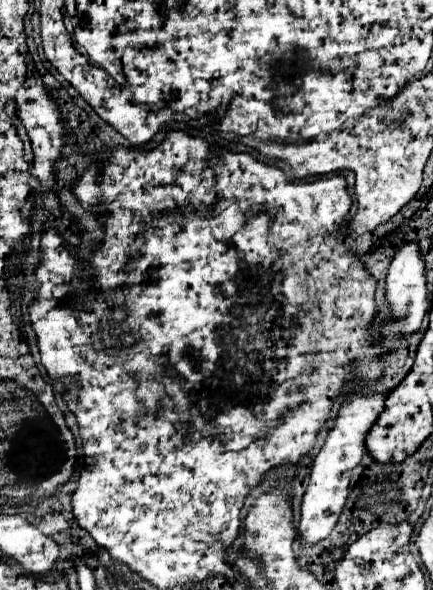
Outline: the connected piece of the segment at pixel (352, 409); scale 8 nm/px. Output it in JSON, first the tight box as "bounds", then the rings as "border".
{"bounds":[298,390,386,546],"border":[[[360,390],[348,396],[346,404],[340,408],[340,414],[336,418],[336,426],[330,430],[328,440],[320,454],[314,458],[310,482],[306,488],[306,494],[302,498],[302,518],[298,526],[298,536],[304,544],[314,546],[320,540],[324,540],[336,526],[346,498],[348,498],[348,486],[352,470],[358,466],[362,454],[366,452],[364,438],[378,420],[380,412],[384,410],[386,394],[374,394],[370,390]]]}

